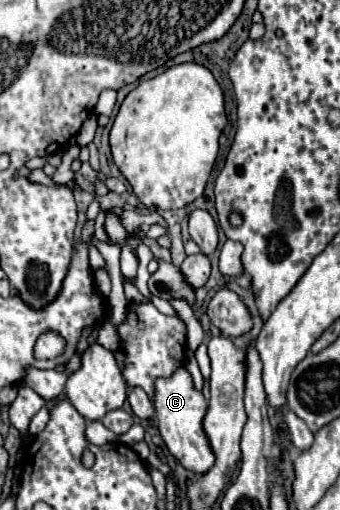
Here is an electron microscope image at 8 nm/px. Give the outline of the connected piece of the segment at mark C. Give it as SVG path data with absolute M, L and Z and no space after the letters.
M179 366L169 378L157 378L155 380L155 394L153 394L153 406L157 416L157 426L161 432L161 438L167 446L167 450L189 470L201 474L207 472L213 466L213 452L209 448L207 436L201 428L201 420L207 410L207 400L199 390L195 390L193 378L187 372L185 366Z

